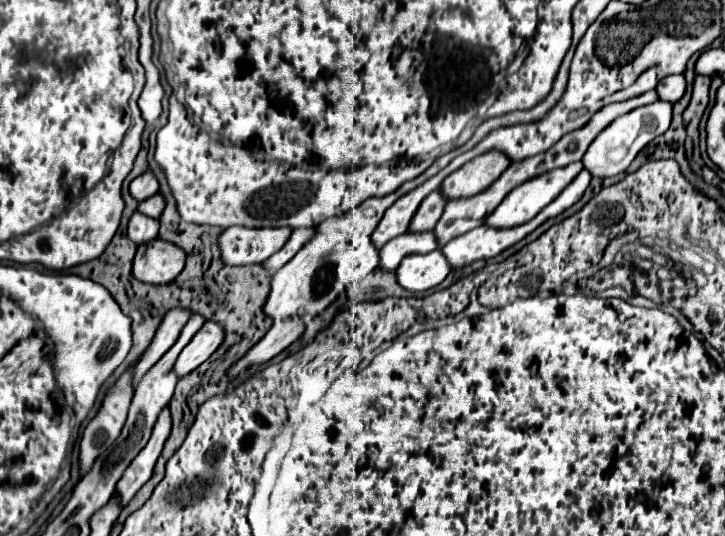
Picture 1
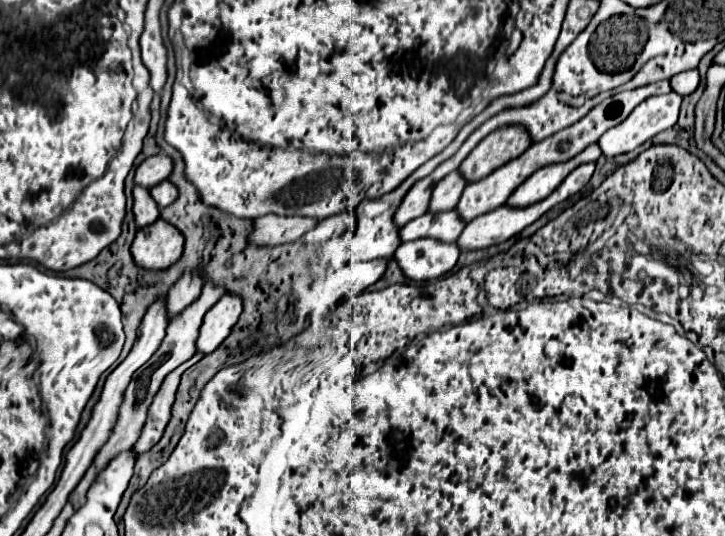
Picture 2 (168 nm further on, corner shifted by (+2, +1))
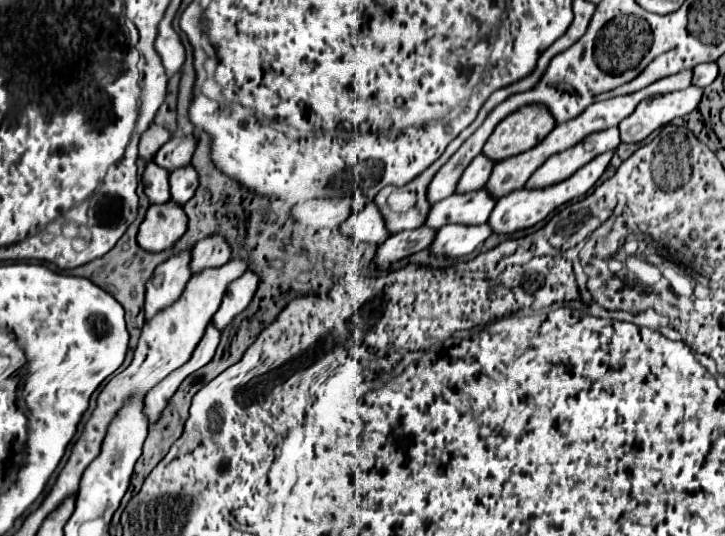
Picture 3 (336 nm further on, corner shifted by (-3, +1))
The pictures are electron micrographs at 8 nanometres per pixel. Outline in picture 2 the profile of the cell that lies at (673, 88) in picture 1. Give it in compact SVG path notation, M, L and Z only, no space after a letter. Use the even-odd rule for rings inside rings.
M689 69L689 71L681 71L675 77L671 77L671 89L679 95L689 95L699 87L699 71L697 69Z

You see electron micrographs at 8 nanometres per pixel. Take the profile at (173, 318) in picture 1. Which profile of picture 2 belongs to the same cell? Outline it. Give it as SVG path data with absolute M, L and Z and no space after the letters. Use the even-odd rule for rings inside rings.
M185 271L185 275L181 275L181 279L177 279L177 283L167 293L169 317L177 315L187 305L191 305L199 297L203 283L205 281L201 279L201 275L193 275L193 271Z

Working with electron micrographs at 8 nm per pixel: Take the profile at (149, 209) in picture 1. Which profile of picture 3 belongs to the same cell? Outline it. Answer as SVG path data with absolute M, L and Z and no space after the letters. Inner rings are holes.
M192 165L170 173L170 195L174 203L184 205L194 195L196 187L198 187L198 175Z

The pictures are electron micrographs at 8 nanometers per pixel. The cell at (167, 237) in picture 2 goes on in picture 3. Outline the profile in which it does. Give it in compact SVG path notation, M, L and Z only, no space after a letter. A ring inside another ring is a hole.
M174 201L150 205L138 231L138 245L150 253L166 251L186 233L186 225L186 213L180 205L174 205Z

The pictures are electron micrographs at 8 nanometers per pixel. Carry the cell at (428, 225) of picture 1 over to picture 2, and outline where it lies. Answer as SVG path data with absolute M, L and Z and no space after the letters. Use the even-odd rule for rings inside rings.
M459 171L449 173L445 179L441 179L435 189L433 189L433 197L431 197L431 205L429 211L431 213L439 213L439 211L449 211L453 207L457 207L459 199L461 199L461 191L467 187L465 177Z

